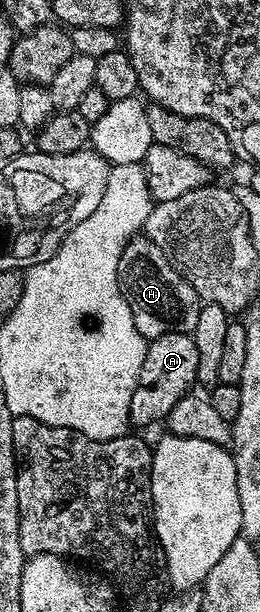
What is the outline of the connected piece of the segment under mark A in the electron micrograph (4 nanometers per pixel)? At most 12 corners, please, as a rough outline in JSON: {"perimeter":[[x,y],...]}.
{"perimeter":[[189,333],[150,342],[129,403],[135,425],[166,422],[197,381]]}

